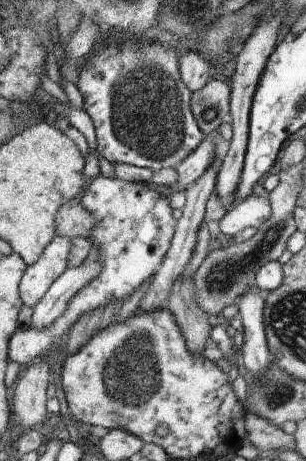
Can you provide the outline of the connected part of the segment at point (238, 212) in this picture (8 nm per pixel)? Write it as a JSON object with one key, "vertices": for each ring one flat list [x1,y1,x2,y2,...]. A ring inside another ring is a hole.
{"vertices":[[252,193,249,197,241,199,235,207,225,213,229,229,227,229,227,225,221,223,221,231,225,235,236,236,244,228,259,229,271,217,271,213,272,208,269,199,263,195]]}

